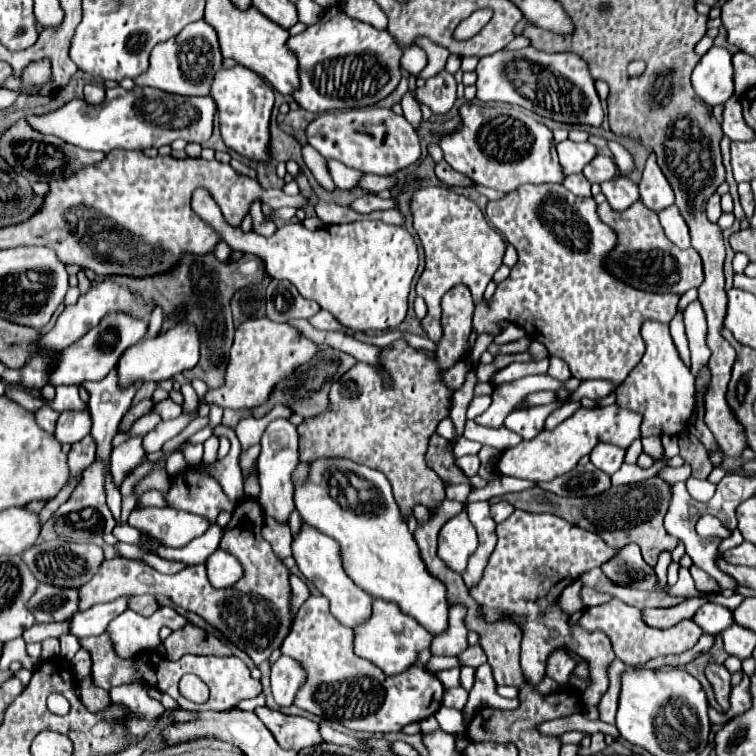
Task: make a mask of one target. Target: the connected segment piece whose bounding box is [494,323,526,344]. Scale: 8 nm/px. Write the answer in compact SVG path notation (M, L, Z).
M510 323L509 326L504 328L503 331L495 337L494 342L496 344L505 344L521 339L524 336L526 336L526 332L522 327Z

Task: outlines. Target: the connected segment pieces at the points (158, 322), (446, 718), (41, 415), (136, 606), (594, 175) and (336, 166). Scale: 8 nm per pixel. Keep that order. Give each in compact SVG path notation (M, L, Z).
M158 305L158 307L152 311L150 327L148 327L148 335L146 335L146 337L154 337L154 335L158 335L160 327L162 327L162 307Z
M440 707L440 711L436 713L438 725L442 731L446 733L464 733L464 723L462 723L462 713L458 709L450 709L450 707Z
M44 405L40 411L36 411L36 423L44 429L44 431L48 431L50 435L54 435L54 429L56 429L56 421L58 421L58 411L54 411L52 407L48 407L48 405Z
M136 595L136 597L130 597L130 609L136 611L138 615L150 617L154 609L158 609L158 601L152 595L140 595L140 597Z
M596 155L594 161L590 161L586 167L584 167L584 177L590 181L590 183L604 183L604 181L610 181L616 173L616 165L604 157L604 155Z
M328 159L328 161L326 161L326 167L328 167L330 177L332 177L332 181L336 183L338 189L350 191L350 189L360 187L360 179L364 177L362 171L352 169L352 167L346 167L344 163L340 163L340 161L336 161L336 159Z

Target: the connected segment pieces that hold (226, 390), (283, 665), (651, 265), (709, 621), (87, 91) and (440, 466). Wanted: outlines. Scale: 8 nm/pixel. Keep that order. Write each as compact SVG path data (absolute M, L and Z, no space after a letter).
M268 317L248 319L236 329L236 337L230 349L230 357L226 363L226 381L218 389L210 389L204 395L206 405L218 405L222 409L250 411L254 407L264 405L274 387L290 377L300 365L306 365L316 357L318 345L304 337L296 327L288 323L274 323Z
M282 655L278 661L272 663L272 693L278 705L288 707L292 705L292 699L298 691L298 685L302 685L302 679L306 679L306 673L294 659Z
M604 201L598 205L598 215L616 233L616 247L610 251L610 255L604 257L604 267L618 281L640 291L678 293L678 295L686 293L692 287L698 287L704 281L700 255L692 247L678 249L664 235L658 215L654 215L654 211L646 211L646 207L642 207L642 201L634 203L634 207L628 207L622 213L614 211Z
M704 603L694 613L692 619L704 633L710 633L710 635L718 635L722 629L726 629L734 623L732 611L722 605L714 605L714 603Z
M90 83L90 85L84 87L84 99L88 103L92 103L92 105L98 105L104 99L104 89L98 87L98 85L94 85L94 83Z
M436 433L430 437L426 463L430 465L430 468L437 475L440 475L442 481L448 481L448 483L468 483L468 477L458 467L454 467L454 455L448 449L448 441L442 439Z

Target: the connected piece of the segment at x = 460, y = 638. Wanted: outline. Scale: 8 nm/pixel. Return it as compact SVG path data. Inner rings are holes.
M462 605L450 607L448 629L444 631L444 635L436 635L432 639L432 645L430 645L432 655L458 655L468 647L466 645L468 631L464 625L464 615L466 615L466 607Z

